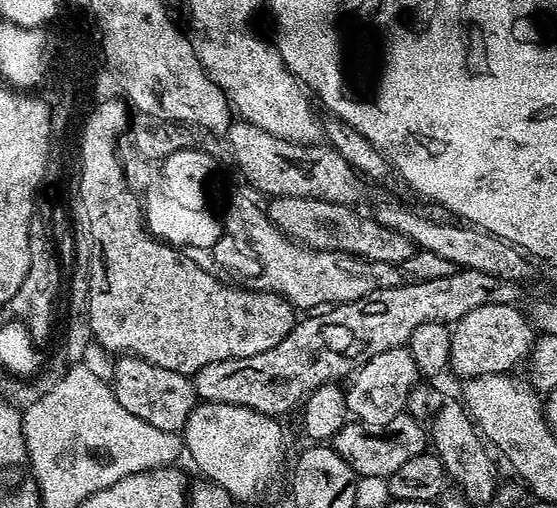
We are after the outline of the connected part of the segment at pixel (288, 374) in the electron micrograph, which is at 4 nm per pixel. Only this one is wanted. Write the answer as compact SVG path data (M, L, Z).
M318 321L318 349L314 349L314 353L310 353L310 345L302 341L302 333L306 333L303 323L302 329L291 329L280 344L258 357L233 357L200 367L192 375L197 400L232 403L277 418L278 413L288 412L294 404L297 406L309 397L313 389L341 382L346 375L351 376L360 369L358 357L362 357L362 353L358 353L358 349L338 349L326 341L326 321Z

